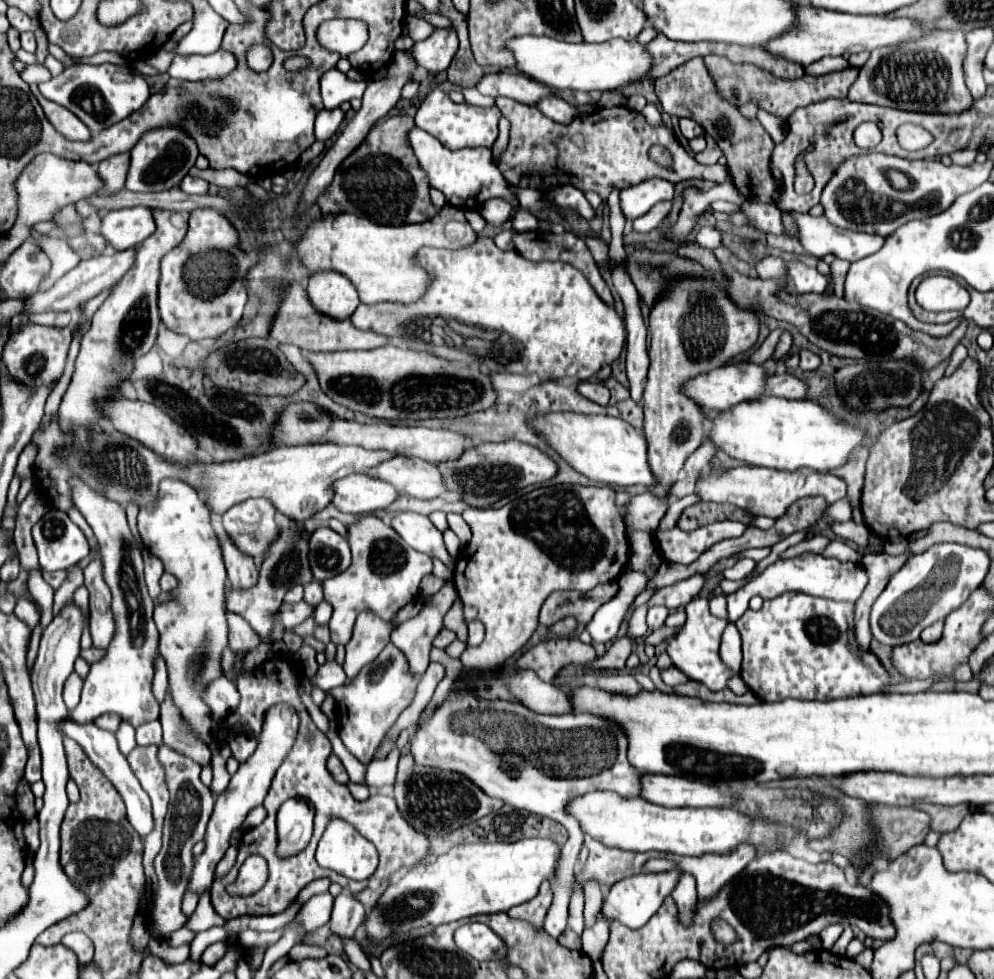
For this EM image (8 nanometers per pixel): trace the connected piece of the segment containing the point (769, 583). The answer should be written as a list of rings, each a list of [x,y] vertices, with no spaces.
[[[801,554],[791,560],[777,560],[775,564],[767,566],[759,578],[737,590],[735,594],[727,596],[727,622],[737,622],[743,612],[749,608],[749,600],[753,596],[761,596],[763,600],[777,598],[783,592],[801,592],[809,596],[819,596],[819,598],[831,598],[831,600],[845,600],[845,602],[855,602],[861,592],[867,586],[867,574],[865,570],[855,564],[855,562],[841,562],[837,558],[823,558],[821,554]]]

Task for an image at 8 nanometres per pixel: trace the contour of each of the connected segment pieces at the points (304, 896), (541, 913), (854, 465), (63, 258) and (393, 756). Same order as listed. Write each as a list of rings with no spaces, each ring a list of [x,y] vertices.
[[[321,880],[321,882],[311,882],[299,896],[297,896],[297,904],[299,904],[299,908],[303,908],[305,906],[305,902],[309,902],[309,898],[313,898],[313,896],[317,896],[317,894],[323,894],[323,892],[327,892],[327,888],[329,888],[329,884],[331,884],[331,880]]]
[[[549,884],[541,886],[539,894],[535,898],[531,898],[529,902],[523,902],[519,906],[513,906],[507,910],[507,914],[515,920],[525,920],[529,922],[531,926],[535,928],[543,928],[543,920],[547,916],[547,910],[549,910]]]
[[[857,458],[857,462],[849,462],[849,466],[843,466],[841,470],[833,470],[833,474],[837,474],[839,478],[843,478],[847,482],[847,490],[849,490],[849,502],[853,508],[853,522],[855,524],[865,524],[865,516],[861,512],[861,490],[865,484],[865,462],[867,458]]]
[[[33,232],[31,234],[33,238],[41,238],[41,242],[45,242],[45,254],[49,256],[53,268],[51,268],[51,280],[59,280],[61,274],[67,274],[69,270],[73,270],[79,262],[81,262],[81,256],[65,242],[65,240],[59,240],[59,238],[47,238],[43,234],[37,234]]]
[[[395,748],[385,760],[373,760],[367,764],[365,770],[365,784],[369,788],[373,786],[383,786],[395,782],[395,772],[397,772],[397,760],[401,756],[401,750]]]

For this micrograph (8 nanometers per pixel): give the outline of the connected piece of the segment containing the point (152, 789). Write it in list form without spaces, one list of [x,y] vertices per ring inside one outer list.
[[[137,746],[129,754],[129,764],[143,790],[151,798],[155,818],[161,822],[169,806],[169,788],[165,780],[165,768],[161,766],[161,762],[157,762],[157,746]]]

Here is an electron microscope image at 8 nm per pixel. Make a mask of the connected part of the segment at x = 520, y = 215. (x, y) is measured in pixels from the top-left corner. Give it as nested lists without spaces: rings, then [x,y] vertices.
[[[519,208],[515,212],[515,216],[511,218],[511,224],[513,224],[515,232],[529,232],[529,230],[537,230],[539,220],[537,220],[537,216],[533,212]]]

